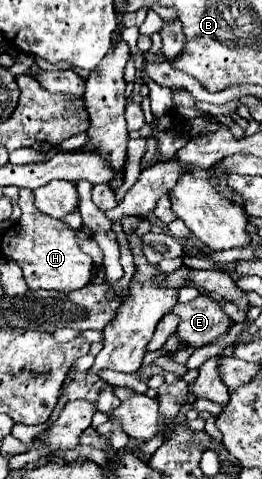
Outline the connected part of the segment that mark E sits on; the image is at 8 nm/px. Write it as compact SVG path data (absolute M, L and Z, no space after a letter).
M199 295L197 299L193 299L189 303L177 303L169 313L179 317L177 337L185 339L191 347L203 347L203 345L215 341L219 335L227 333L231 327L231 319L221 311L221 305L213 299L209 299L207 295Z

